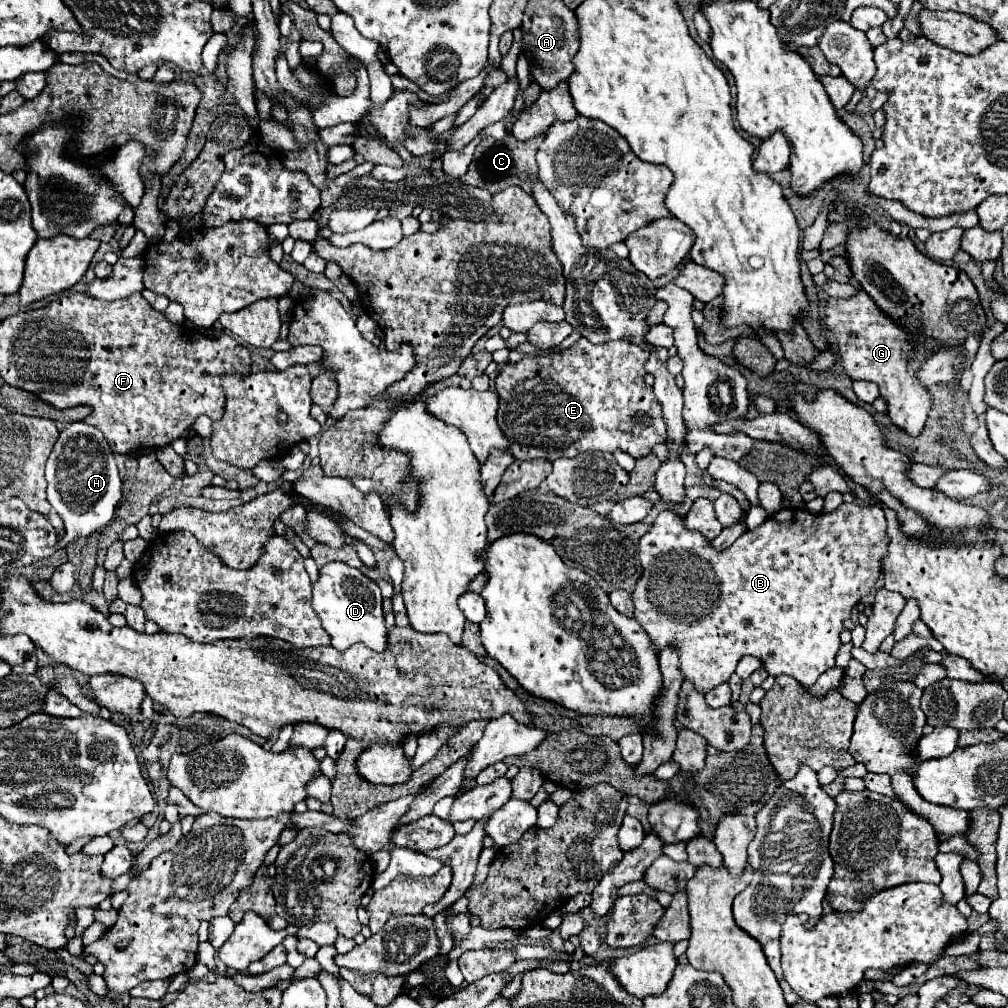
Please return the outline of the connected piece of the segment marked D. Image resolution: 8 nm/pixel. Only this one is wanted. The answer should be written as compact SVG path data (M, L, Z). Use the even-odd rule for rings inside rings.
M330 561L320 567L318 579L312 583L312 609L322 621L324 631L332 639L332 647L346 651L354 643L366 643L374 651L384 651L386 625L382 613L382 595L378 585L360 569L344 561Z

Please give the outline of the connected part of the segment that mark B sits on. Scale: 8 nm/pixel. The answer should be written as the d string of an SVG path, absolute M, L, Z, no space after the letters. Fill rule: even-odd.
M842 503L838 509L834 509L832 513L810 513L806 509L780 509L776 513L772 513L762 525L758 525L756 529L746 531L746 535L740 535L734 545L730 545L724 551L716 551L710 541L694 529L686 529L684 525L684 515L676 513L674 509L664 509L652 523L650 531L642 535L640 539L640 563L642 563L642 577L638 579L634 591L632 591L632 601L634 601L634 619L638 621L638 625L648 633L650 641L652 641L652 649L656 653L664 651L666 647L674 647L678 651L678 659L680 659L680 671L684 675L684 679L692 681L694 689L700 693L710 691L712 687L724 683L730 679L730 675L734 673L738 661L744 655L754 655L758 659L762 659L766 671L770 675L790 675L794 677L798 683L802 685L810 685L814 683L814 679L818 679L818 675L822 675L822 671L830 669L834 665L834 657L836 651L840 649L840 633L844 631L844 621L850 619L854 605L858 605L858 601L862 601L872 585L876 583L878 575L880 575L880 557L886 553L888 547L888 539L886 539L886 519L884 519L884 511L878 505L858 505L858 503Z

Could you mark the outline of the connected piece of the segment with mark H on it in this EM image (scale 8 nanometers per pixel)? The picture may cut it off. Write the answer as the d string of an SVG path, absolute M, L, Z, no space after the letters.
M74 421L60 433L46 463L46 481L48 501L62 517L66 531L58 549L78 537L88 537L104 529L112 521L116 505L122 499L122 479L114 461L114 451L102 431L84 421Z

